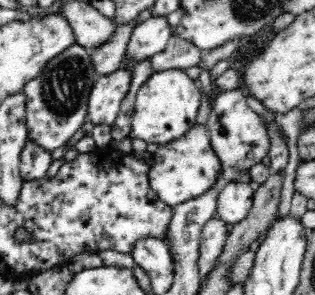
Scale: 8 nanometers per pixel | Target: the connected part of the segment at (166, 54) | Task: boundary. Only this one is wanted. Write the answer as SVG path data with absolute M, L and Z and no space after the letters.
M176 33L169 38L168 44L152 58L152 68L156 72L165 70L186 70L190 67L199 66L202 51L199 47Z

